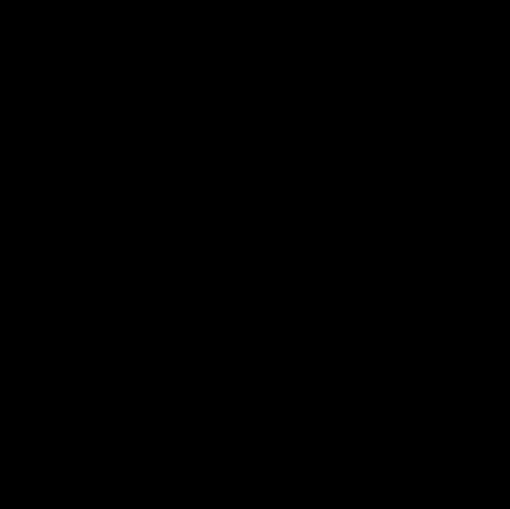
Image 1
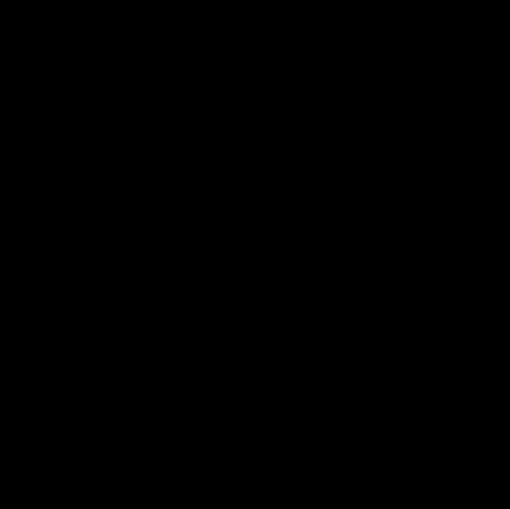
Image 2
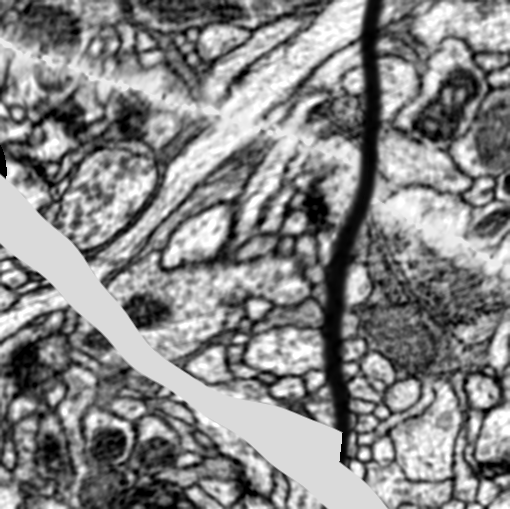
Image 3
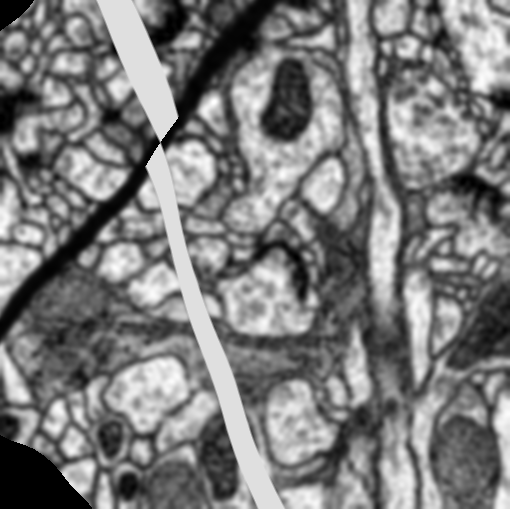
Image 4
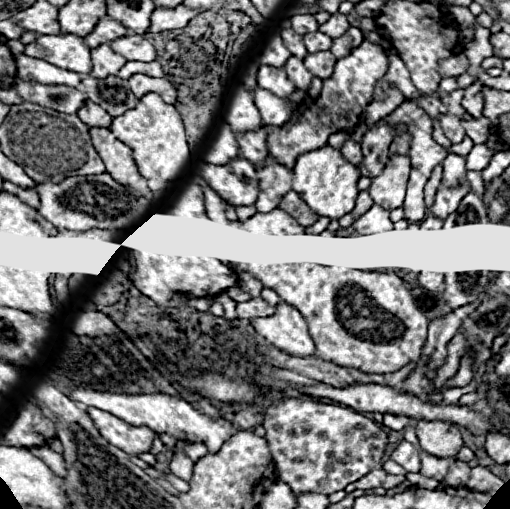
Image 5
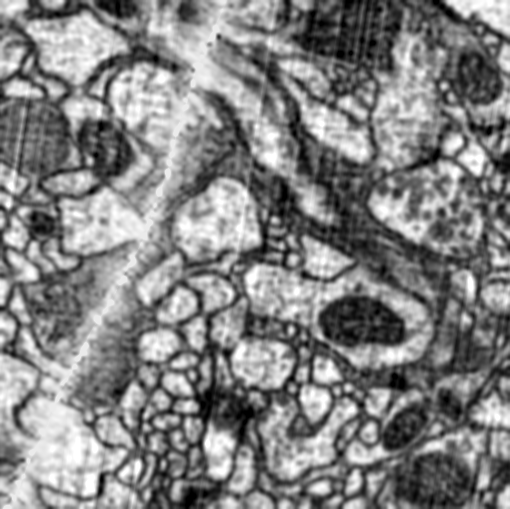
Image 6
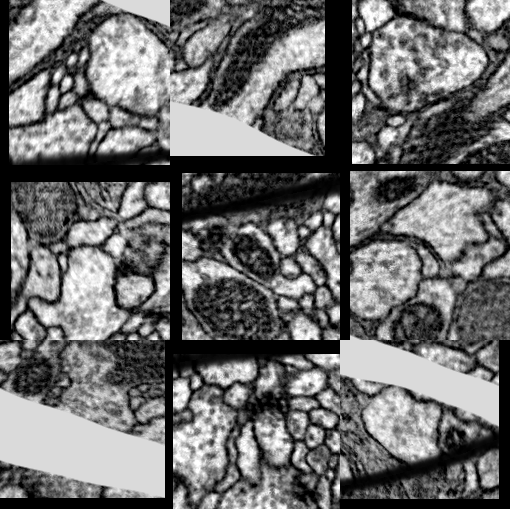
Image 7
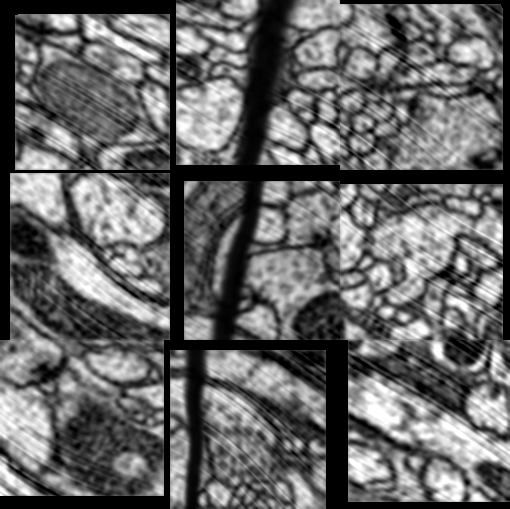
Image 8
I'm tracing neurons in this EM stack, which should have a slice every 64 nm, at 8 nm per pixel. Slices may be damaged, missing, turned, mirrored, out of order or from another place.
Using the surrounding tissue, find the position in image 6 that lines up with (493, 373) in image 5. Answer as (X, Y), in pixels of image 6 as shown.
(494, 380)

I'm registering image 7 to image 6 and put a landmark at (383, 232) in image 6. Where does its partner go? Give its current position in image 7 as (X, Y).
(468, 87)

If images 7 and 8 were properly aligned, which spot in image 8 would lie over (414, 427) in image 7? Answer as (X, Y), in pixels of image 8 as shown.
(201, 108)

